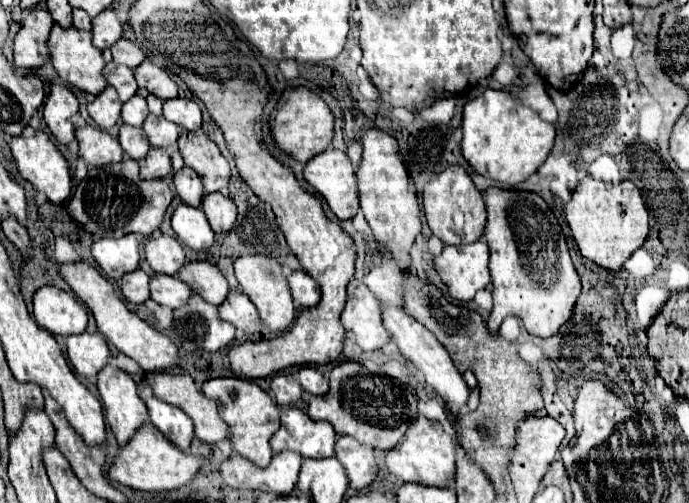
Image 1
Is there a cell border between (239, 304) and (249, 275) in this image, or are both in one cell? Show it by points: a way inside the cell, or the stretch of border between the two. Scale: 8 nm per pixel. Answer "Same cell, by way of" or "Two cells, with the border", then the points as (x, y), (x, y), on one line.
Two cells, with the border (242, 290), (257, 307), (265, 328)

